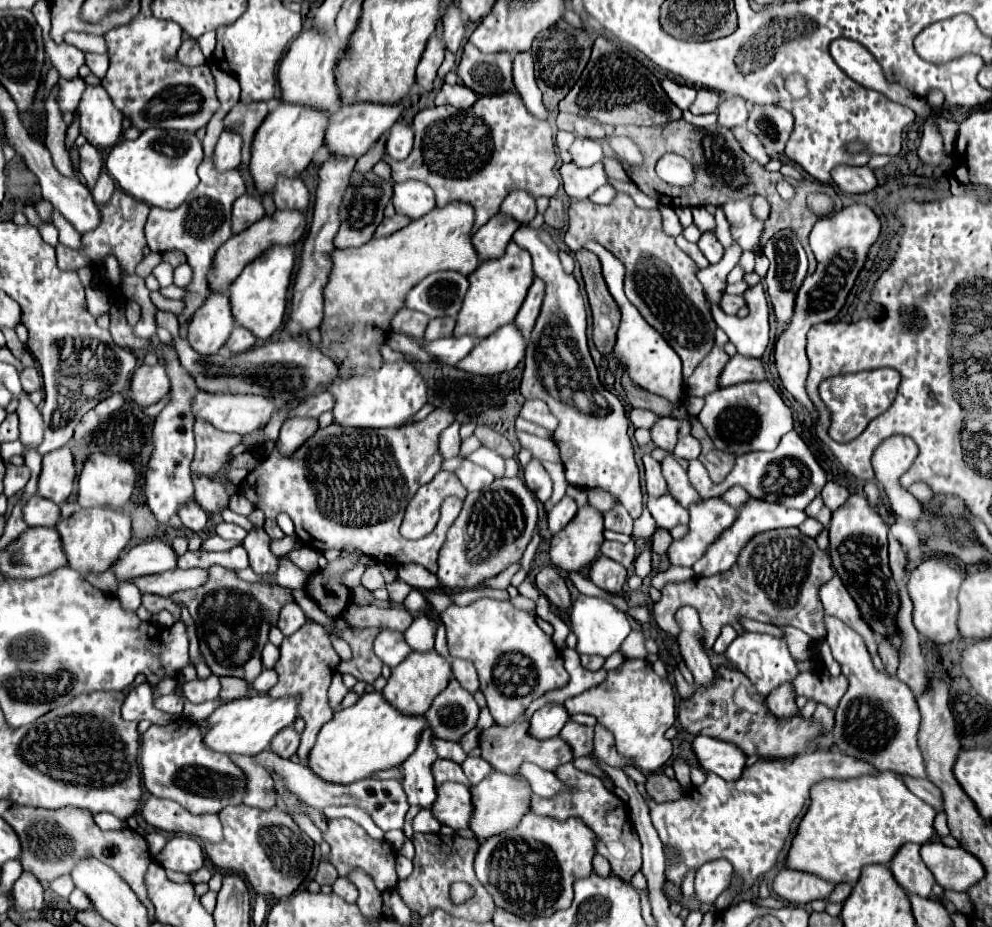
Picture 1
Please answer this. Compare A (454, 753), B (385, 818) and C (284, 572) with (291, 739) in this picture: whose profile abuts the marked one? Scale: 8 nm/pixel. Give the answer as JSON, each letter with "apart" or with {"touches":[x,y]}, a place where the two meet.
{"A":"apart","B":{"touches":[277,754]},"C":"apart"}

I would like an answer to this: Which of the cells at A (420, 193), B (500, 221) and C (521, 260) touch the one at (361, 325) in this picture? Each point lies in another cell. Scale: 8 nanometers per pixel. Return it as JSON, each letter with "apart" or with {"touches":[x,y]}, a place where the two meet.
{"A":{"touches":[425,214]},"B":{"touches":[474,247]},"C":{"touches":[474,269]}}

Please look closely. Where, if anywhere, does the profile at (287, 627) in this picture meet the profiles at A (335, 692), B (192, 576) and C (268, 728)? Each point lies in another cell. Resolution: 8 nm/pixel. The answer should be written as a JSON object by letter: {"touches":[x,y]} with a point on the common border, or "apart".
{"A":"apart","B":"apart","C":"apart"}

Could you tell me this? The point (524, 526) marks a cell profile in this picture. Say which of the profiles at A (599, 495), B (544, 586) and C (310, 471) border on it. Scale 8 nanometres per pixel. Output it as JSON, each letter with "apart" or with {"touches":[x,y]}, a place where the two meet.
{"A":"apart","B":"apart","C":{"touches":[439,552]}}

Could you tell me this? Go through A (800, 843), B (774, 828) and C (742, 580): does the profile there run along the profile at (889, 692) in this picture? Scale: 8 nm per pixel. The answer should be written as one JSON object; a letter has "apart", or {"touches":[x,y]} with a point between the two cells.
{"A":{"touches":[889,770]},"B":{"touches":[856,759]},"C":{"touches":[825,626]}}

